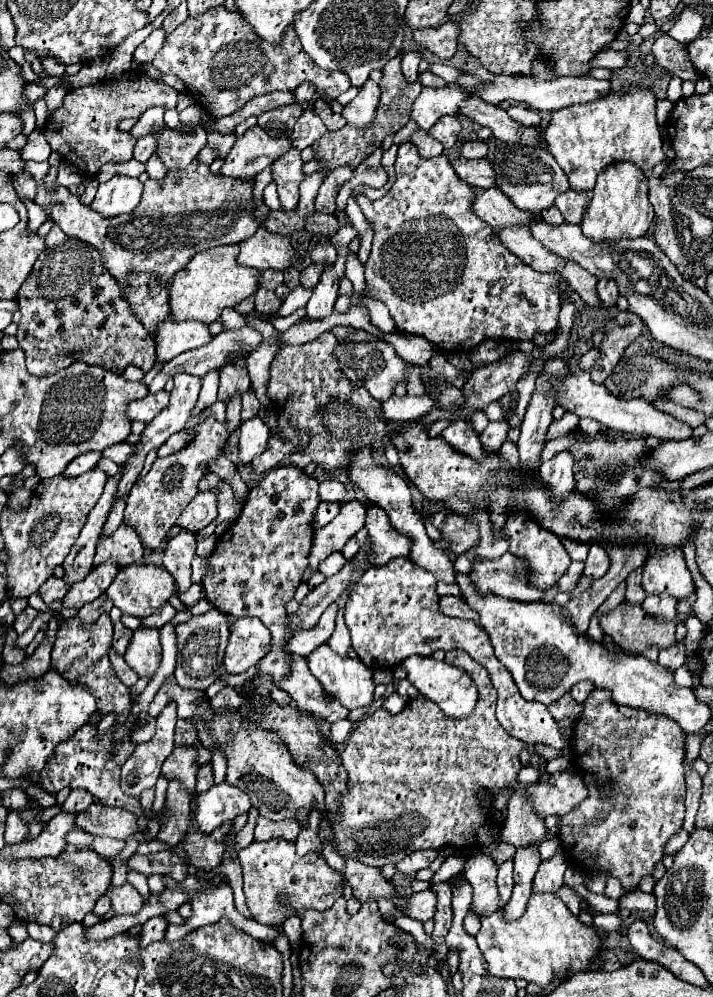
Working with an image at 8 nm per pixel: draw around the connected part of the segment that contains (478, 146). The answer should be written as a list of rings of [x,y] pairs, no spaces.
[[[466,141],[462,145],[462,157],[466,159],[480,159],[480,157],[486,157],[486,153],[488,153],[488,147],[482,141]]]

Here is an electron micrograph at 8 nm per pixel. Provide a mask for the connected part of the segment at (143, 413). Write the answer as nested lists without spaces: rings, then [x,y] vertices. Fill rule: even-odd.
[[[160,391],[156,395],[146,395],[144,399],[134,401],[132,405],[128,405],[128,417],[132,421],[150,423],[166,407],[168,407],[168,393]]]

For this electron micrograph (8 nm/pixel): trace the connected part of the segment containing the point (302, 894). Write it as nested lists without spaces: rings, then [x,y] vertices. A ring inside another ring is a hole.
[[[284,839],[260,843],[254,841],[242,849],[238,857],[244,875],[244,895],[248,909],[264,925],[282,925],[284,917],[288,917],[288,913],[296,913],[296,909],[330,909],[334,901],[342,897],[342,877],[332,871],[328,863],[316,853],[308,857],[296,857],[294,843]],[[280,897],[288,897],[288,905],[284,905]]]

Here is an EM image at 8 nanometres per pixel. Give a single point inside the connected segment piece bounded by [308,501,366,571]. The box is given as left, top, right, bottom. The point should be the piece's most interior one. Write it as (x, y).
(350, 520)

